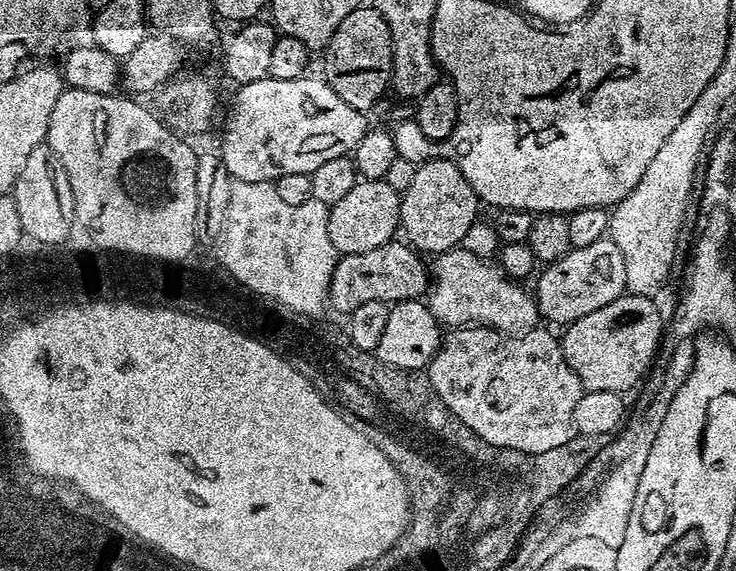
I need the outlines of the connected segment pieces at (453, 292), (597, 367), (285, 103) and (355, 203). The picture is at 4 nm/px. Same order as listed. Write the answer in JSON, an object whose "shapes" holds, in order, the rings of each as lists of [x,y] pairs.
{"shapes":[[[[467,247],[451,248],[449,252],[441,252],[430,264],[430,287],[426,293],[426,303],[430,314],[442,326],[449,329],[479,326],[481,328],[496,328],[500,332],[519,334],[528,332],[541,323],[540,308],[536,305],[535,295],[528,292],[519,283],[509,280],[495,263],[487,264],[480,256],[467,252]]],[[[625,294],[598,310],[590,310],[590,314],[563,329],[564,357],[570,370],[578,374],[581,389],[624,394],[627,388],[635,389],[645,379],[641,369],[652,366],[657,352],[662,348],[660,335],[666,332],[666,325],[658,319],[657,308],[651,300],[650,296]]],[[[312,74],[289,80],[279,80],[269,75],[258,82],[241,84],[235,91],[232,109],[224,120],[224,137],[220,140],[220,148],[218,147],[220,162],[232,180],[274,182],[286,174],[310,174],[318,170],[322,162],[330,162],[330,158],[355,153],[362,138],[370,131],[369,117],[365,113],[342,102],[342,98],[334,94],[327,80],[315,80]]],[[[357,179],[354,190],[349,190],[342,199],[330,205],[328,229],[330,242],[334,242],[340,256],[366,254],[378,246],[388,244],[400,228],[401,193],[383,180]]]]}

